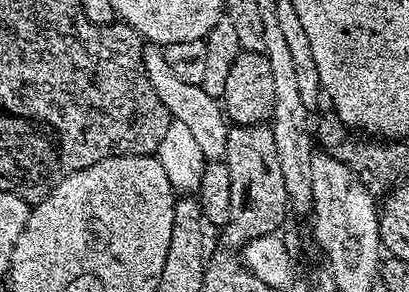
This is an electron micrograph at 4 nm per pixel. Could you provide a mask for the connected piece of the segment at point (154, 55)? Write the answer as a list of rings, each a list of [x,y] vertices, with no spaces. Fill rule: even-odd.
[[[146,47],[144,62],[145,72],[149,76],[151,86],[159,94],[163,106],[167,106],[170,117],[173,120],[183,122],[183,126],[187,126],[196,134],[197,141],[199,142],[200,149],[203,150],[206,161],[222,159],[225,156],[227,134],[230,129],[222,105],[211,94],[203,91],[200,84],[182,82],[167,66],[164,51],[160,47]]]

